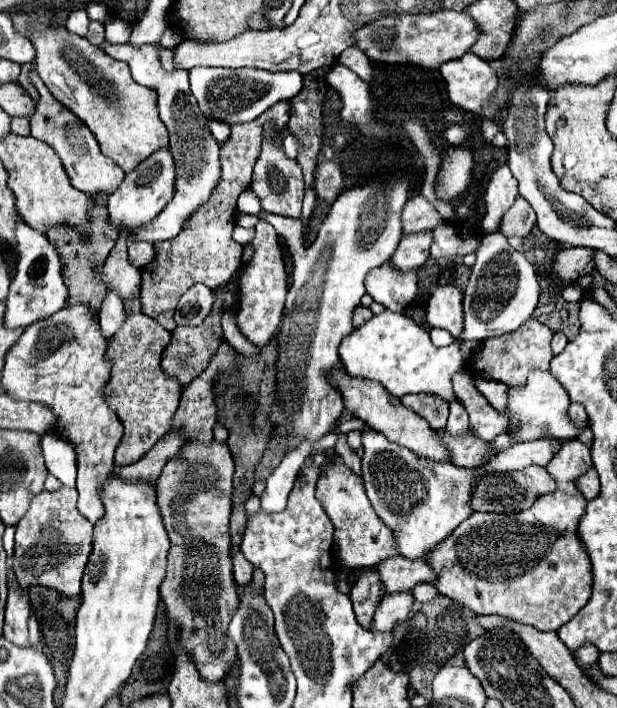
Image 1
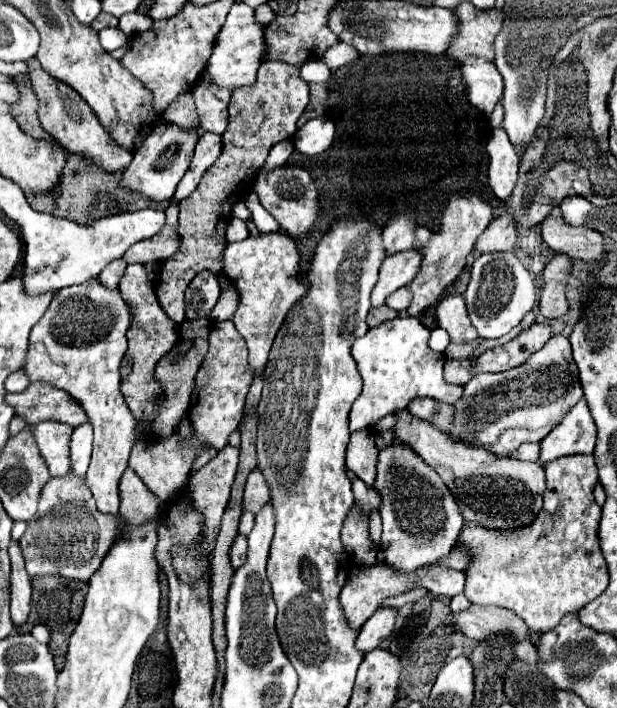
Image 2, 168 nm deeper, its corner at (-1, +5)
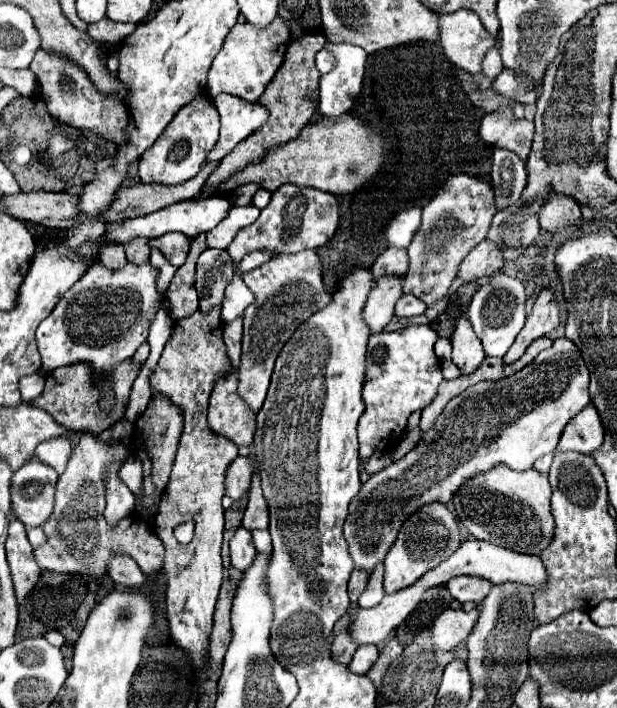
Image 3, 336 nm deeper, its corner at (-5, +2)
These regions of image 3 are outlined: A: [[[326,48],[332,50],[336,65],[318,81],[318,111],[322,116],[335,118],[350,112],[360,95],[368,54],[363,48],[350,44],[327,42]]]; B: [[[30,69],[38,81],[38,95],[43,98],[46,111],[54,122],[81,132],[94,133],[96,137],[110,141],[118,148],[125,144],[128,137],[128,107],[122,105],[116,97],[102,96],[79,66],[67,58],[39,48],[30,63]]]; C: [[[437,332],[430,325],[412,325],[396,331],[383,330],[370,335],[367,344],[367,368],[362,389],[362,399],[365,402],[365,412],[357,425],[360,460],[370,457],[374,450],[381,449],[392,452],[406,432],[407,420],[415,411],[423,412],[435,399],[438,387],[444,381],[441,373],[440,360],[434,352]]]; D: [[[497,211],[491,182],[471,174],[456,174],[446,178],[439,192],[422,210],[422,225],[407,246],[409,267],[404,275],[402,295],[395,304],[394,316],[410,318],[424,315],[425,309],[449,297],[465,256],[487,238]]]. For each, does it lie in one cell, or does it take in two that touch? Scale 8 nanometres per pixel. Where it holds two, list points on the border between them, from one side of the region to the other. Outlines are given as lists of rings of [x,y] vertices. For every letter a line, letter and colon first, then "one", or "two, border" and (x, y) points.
A: one
B: one
C: one
D: two, border (404, 294), (414, 294), (427, 307)

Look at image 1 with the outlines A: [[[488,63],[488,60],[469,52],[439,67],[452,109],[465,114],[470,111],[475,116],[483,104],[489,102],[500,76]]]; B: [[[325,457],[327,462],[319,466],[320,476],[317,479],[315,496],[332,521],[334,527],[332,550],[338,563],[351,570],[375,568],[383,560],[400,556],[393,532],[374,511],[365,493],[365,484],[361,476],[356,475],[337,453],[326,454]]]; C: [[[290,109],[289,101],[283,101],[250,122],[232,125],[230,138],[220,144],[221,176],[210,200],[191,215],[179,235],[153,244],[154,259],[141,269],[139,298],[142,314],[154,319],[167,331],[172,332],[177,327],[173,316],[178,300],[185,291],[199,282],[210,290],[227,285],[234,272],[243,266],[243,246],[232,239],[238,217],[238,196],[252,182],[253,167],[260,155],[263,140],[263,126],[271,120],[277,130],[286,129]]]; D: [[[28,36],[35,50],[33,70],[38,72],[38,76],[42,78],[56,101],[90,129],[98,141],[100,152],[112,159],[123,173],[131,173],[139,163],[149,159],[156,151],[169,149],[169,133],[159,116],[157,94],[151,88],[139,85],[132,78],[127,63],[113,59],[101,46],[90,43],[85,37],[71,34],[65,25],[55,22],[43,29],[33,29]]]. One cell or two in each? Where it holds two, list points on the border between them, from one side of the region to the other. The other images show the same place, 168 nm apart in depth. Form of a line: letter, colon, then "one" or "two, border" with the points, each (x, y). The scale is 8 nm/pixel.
A: one
B: one
C: one
D: one

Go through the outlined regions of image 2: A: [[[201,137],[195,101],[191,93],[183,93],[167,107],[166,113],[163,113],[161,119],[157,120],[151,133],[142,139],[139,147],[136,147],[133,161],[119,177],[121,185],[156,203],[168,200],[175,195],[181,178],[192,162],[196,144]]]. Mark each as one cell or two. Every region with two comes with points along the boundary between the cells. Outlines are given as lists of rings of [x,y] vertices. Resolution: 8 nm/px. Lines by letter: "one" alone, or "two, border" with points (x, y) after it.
A: two, border (160, 119), (172, 121), (181, 126), (199, 127)

